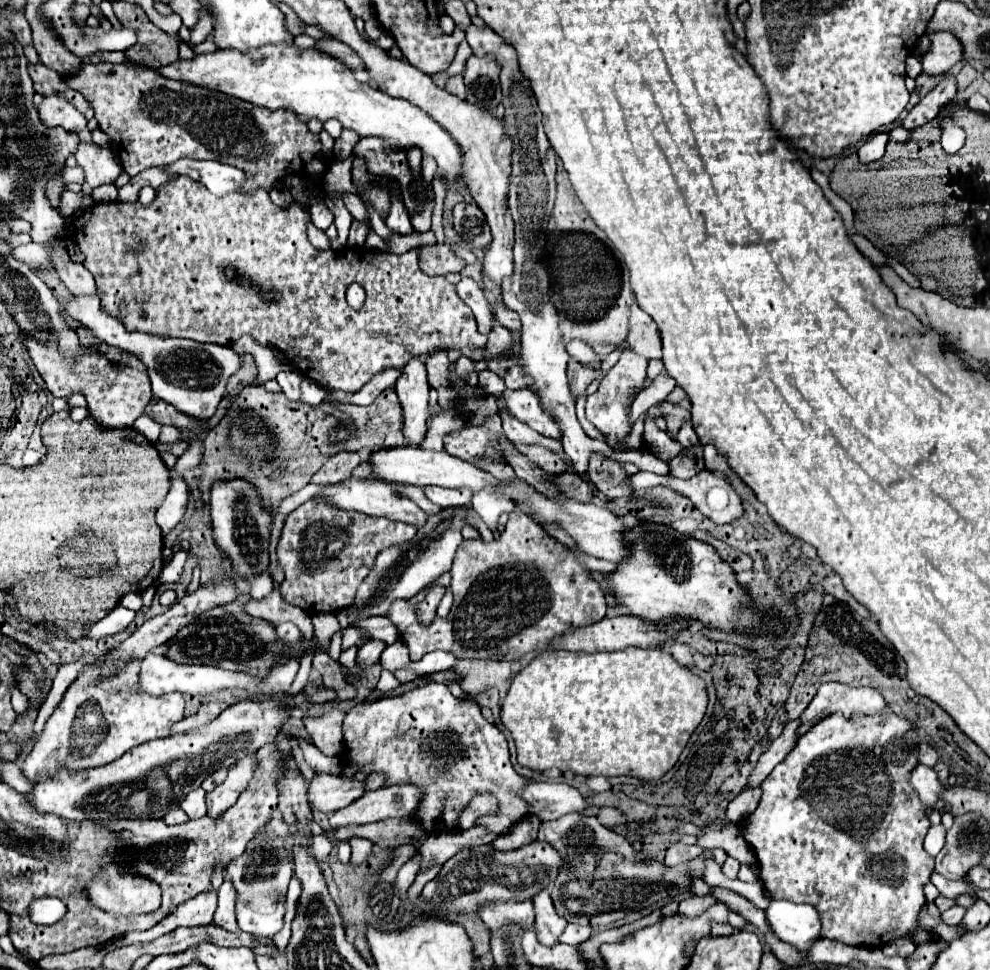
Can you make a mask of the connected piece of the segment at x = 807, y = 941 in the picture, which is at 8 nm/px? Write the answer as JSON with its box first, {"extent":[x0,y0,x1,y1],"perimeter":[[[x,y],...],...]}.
{"extent":[765,899,819,951],"perimeter":[[[771,899],[765,915],[775,935],[799,951],[807,951],[819,939],[819,915],[811,905]]]}

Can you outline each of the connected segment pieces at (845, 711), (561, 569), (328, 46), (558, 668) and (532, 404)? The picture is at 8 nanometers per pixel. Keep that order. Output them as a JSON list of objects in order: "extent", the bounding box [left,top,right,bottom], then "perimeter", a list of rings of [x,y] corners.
[{"extent":[799,683,889,735],"perimeter":[[[823,683],[809,703],[807,711],[799,717],[799,731],[803,735],[815,725],[819,719],[825,719],[833,713],[841,713],[847,719],[853,715],[885,715],[889,705],[883,695],[871,687],[847,687],[841,683]]]},{"extent":[387,507,605,699],"perimeter":[[[517,507],[509,513],[509,521],[499,539],[485,543],[483,539],[463,541],[455,553],[451,565],[451,593],[453,605],[447,617],[435,615],[429,625],[419,623],[417,605],[409,599],[395,599],[389,607],[387,619],[397,627],[399,637],[407,643],[411,661],[419,661],[425,653],[443,649],[455,657],[453,671],[461,675],[461,689],[469,699],[495,687],[499,681],[507,681],[513,675],[513,667],[523,657],[531,655],[539,647],[547,645],[557,635],[565,635],[571,629],[587,627],[605,617],[605,597],[599,583],[589,575],[585,567],[573,567],[573,551],[539,527],[529,515]]]},{"extent":[315,39,363,71],"perimeter":[[[317,39],[315,49],[323,51],[329,57],[335,57],[339,61],[343,61],[351,71],[363,71],[363,61],[355,55],[355,51],[351,51],[351,47],[335,41],[335,39]]]},{"extent":[501,647,707,781],"perimeter":[[[661,647],[655,649],[623,649],[623,651],[607,651],[607,653],[571,653],[571,651],[555,651],[547,649],[537,653],[515,677],[513,683],[503,699],[501,705],[501,723],[511,731],[517,747],[517,761],[523,767],[535,769],[535,771],[547,771],[551,767],[557,767],[559,771],[573,771],[579,775],[629,775],[629,777],[639,777],[643,781],[649,779],[659,779],[663,777],[679,759],[683,747],[687,745],[691,733],[695,727],[701,723],[703,715],[707,709],[707,691],[705,691],[705,681],[697,675],[693,675],[687,667],[679,665],[667,651]]]},{"extent":[501,389,559,439],"perimeter":[[[505,389],[501,399],[509,415],[527,423],[541,435],[559,439],[559,429],[555,427],[555,423],[551,423],[551,417],[543,411],[543,407],[539,407],[539,401],[535,399],[535,395],[531,395],[531,389]]]}]

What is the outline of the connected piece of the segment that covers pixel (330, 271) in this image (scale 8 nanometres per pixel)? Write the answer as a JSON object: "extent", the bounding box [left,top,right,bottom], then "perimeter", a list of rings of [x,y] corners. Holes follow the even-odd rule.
{"extent":[75,177,487,393],"perimeter":[[[179,177],[171,187],[163,187],[163,191],[157,191],[157,197],[151,205],[141,205],[141,203],[97,203],[95,211],[87,209],[75,219],[75,227],[79,229],[79,251],[85,255],[83,265],[89,269],[89,273],[95,277],[97,283],[97,295],[101,297],[103,311],[107,311],[111,317],[121,319],[123,327],[127,331],[141,331],[149,335],[161,335],[161,337],[183,337],[183,339],[193,339],[193,341],[207,341],[207,343],[219,343],[219,345],[229,345],[235,341],[239,335],[249,333],[253,335],[255,341],[261,345],[275,345],[279,347],[285,355],[287,361],[295,369],[303,369],[303,375],[311,381],[315,381],[319,387],[325,389],[341,389],[355,393],[359,391],[365,383],[369,383],[377,373],[385,369],[401,369],[407,359],[419,355],[425,357],[427,353],[433,353],[439,347],[449,349],[449,359],[459,359],[461,355],[467,355],[469,359],[483,359],[483,345],[487,341],[485,335],[479,335],[475,319],[471,309],[459,299],[455,293],[455,287],[447,283],[443,277],[429,277],[427,273],[421,271],[419,267],[419,249],[411,249],[403,255],[389,255],[389,253],[373,253],[365,247],[361,249],[349,249],[347,251],[319,251],[315,249],[309,239],[307,239],[307,225],[311,223],[311,215],[307,207],[301,207],[299,203],[291,203],[287,207],[277,207],[271,203],[269,195],[265,189],[257,189],[253,193],[235,193],[235,195],[225,195],[225,197],[215,197],[203,187],[199,181],[191,177]],[[351,283],[363,285],[367,293],[367,301],[361,311],[349,309],[345,301],[345,289]]]}

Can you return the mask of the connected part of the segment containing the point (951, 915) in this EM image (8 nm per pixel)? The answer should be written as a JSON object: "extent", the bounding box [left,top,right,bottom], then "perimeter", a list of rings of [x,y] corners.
{"extent":[941,905,965,925],"perimeter":[[[955,905],[955,907],[947,909],[947,911],[941,915],[941,919],[943,919],[943,923],[947,923],[947,925],[959,925],[959,921],[963,919],[963,915],[965,915],[965,909],[959,907],[959,905]]]}

